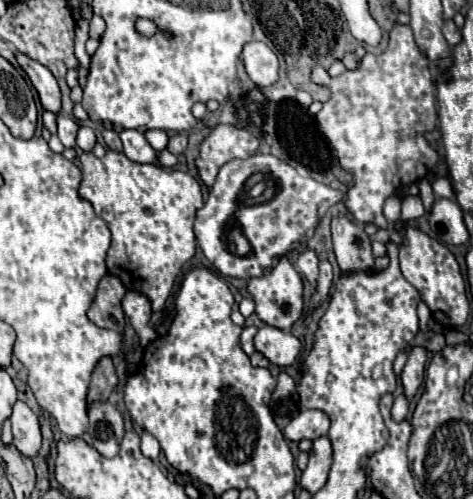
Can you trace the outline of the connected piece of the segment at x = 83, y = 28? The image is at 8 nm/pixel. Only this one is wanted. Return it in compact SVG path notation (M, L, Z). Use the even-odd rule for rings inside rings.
M79 19L77 21L77 31L75 31L75 57L79 59L79 67L87 69L89 67L89 55L85 53L85 41L89 39L89 19Z

